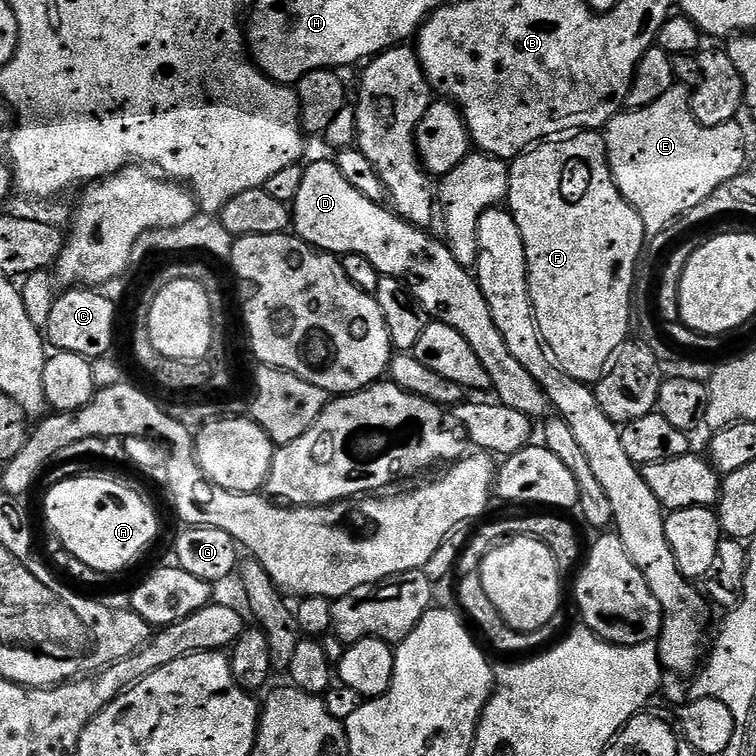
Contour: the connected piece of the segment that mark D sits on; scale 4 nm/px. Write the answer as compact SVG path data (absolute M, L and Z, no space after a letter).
M331 159L316 160L312 165L309 163L305 167L302 187L298 189L298 198L292 201L290 211L291 227L300 239L322 252L366 258L366 262L370 262L370 266L374 266L374 270L378 270L381 276L389 276L405 284L410 294L414 294L414 298L418 298L418 302L426 306L426 314L435 323L458 330L458 334L462 334L462 338L470 342L474 354L482 358L482 367L485 368L486 374L490 374L491 391L496 392L495 399L499 403L510 406L510 410L519 410L534 422L543 421L549 415L548 395L544 393L542 386L538 386L538 382L534 382L534 378L530 378L530 374L516 361L514 354L510 354L502 334L498 334L498 326L494 326L490 306L486 306L486 298L478 286L475 275L469 269L463 268L458 258L454 258L454 254L450 254L443 239L435 240L430 234L431 231L409 224L401 216L396 215L391 207L375 204L370 202L370 198L358 194L358 190L354 190L354 186L350 186L346 178L342 178L342 170L338 170L338 166Z

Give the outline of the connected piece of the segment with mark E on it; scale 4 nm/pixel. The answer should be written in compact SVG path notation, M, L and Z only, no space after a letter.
M683 86L666 90L666 94L662 94L658 102L650 102L650 106L621 111L620 115L606 125L602 135L614 182L622 198L626 198L626 202L630 202L634 210L638 210L638 218L642 218L642 226L649 237L662 234L662 230L666 230L670 222L694 210L694 206L706 202L706 198L710 198L710 194L714 194L714 190L718 190L722 182L730 182L730 178L743 172L746 167L744 128L740 122L709 128L702 126L692 113L689 89Z

